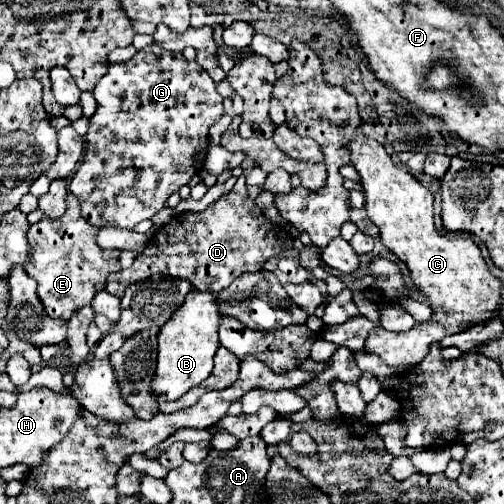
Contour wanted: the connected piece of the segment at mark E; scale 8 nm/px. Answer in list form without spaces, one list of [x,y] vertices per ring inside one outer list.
[[[73,193],[67,195],[67,211],[61,217],[43,217],[39,223],[29,227],[27,239],[31,245],[31,259],[23,265],[23,269],[37,281],[37,295],[43,301],[47,315],[67,321],[77,309],[91,303],[93,295],[103,289],[111,271],[121,269],[119,251],[97,247],[97,231],[97,227],[89,225],[81,217],[79,201]]]

